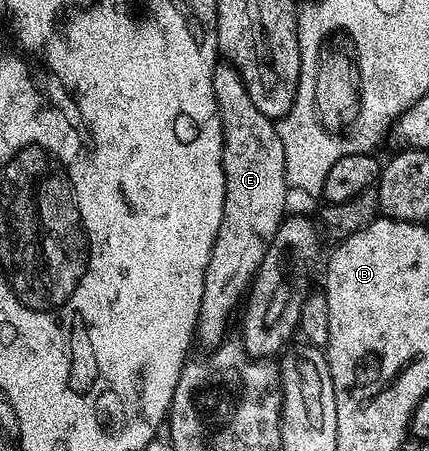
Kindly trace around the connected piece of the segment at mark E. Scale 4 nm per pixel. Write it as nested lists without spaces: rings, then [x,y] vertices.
[[[222,60],[217,63],[212,72],[212,92],[218,101],[218,115],[222,121],[222,167],[224,168],[224,216],[220,220],[220,228],[216,232],[216,240],[212,244],[212,252],[208,256],[208,268],[204,272],[204,296],[200,300],[200,312],[198,313],[198,329],[196,331],[197,341],[203,342],[203,347],[213,348],[227,337],[226,329],[230,326],[230,317],[234,314],[234,309],[239,309],[240,303],[243,301],[244,295],[247,293],[248,287],[258,270],[261,261],[264,260],[264,254],[268,252],[269,245],[272,244],[273,237],[276,236],[278,226],[281,225],[286,210],[286,190],[288,191],[288,183],[286,181],[286,165],[284,164],[284,144],[278,135],[278,128],[275,119],[264,116],[264,112],[260,112],[260,108],[256,108],[256,103],[252,100],[252,96],[248,96],[248,88],[244,84],[244,80],[240,76],[240,72],[231,63]]]

